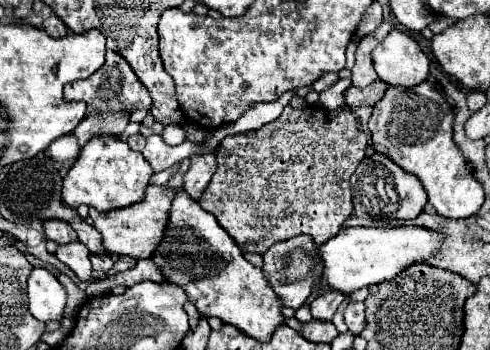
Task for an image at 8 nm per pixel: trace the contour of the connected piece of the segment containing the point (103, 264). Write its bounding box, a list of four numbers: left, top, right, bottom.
[91,254,113,272]

